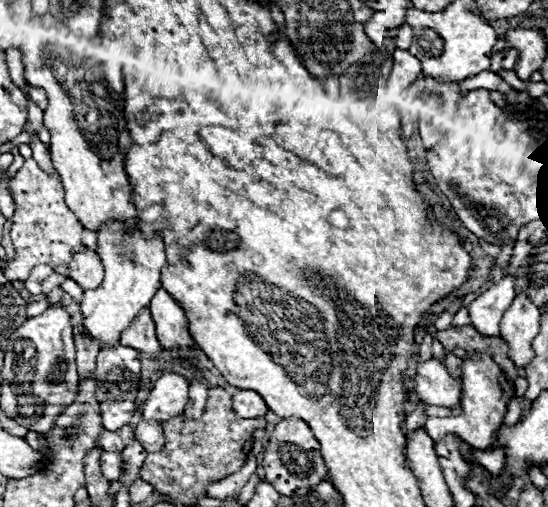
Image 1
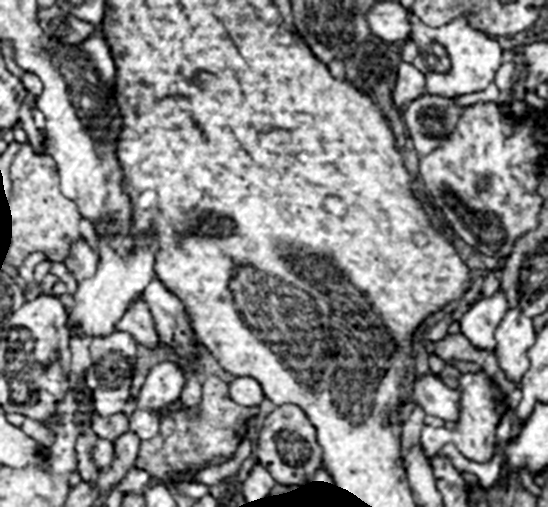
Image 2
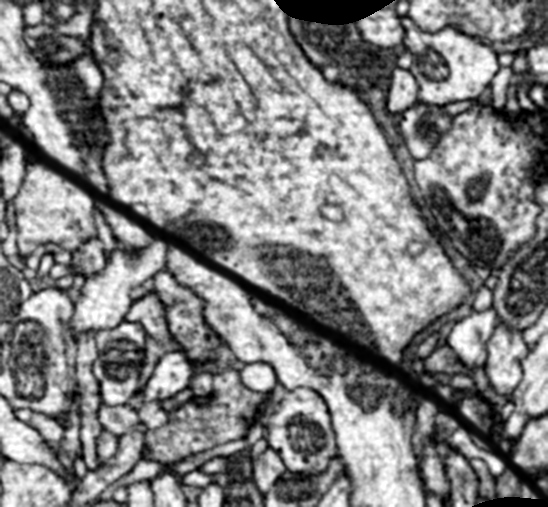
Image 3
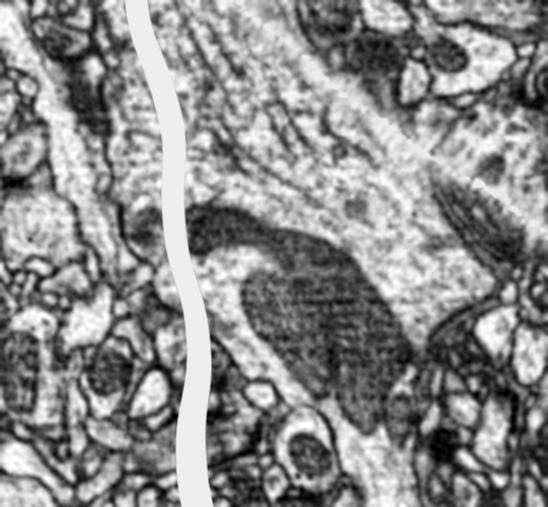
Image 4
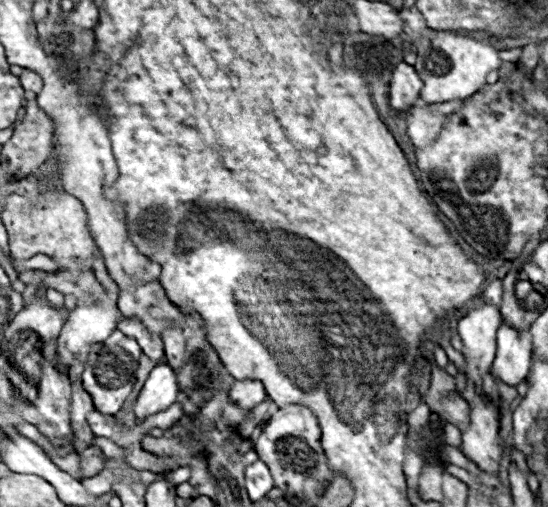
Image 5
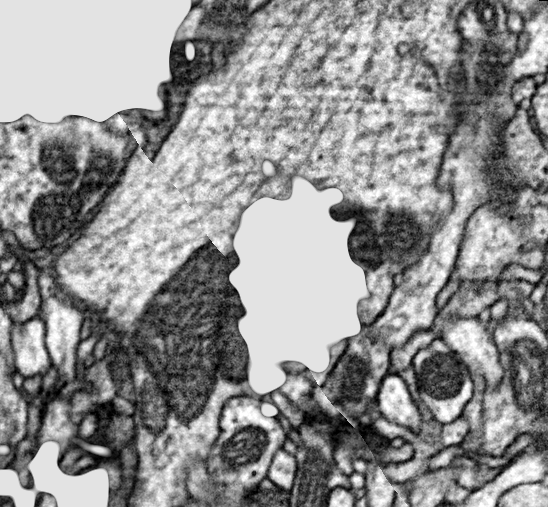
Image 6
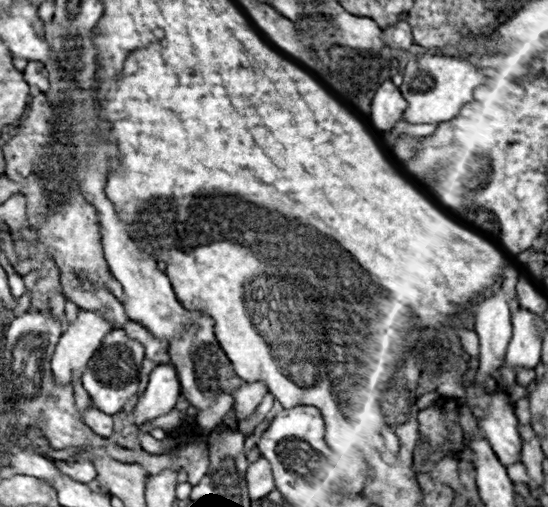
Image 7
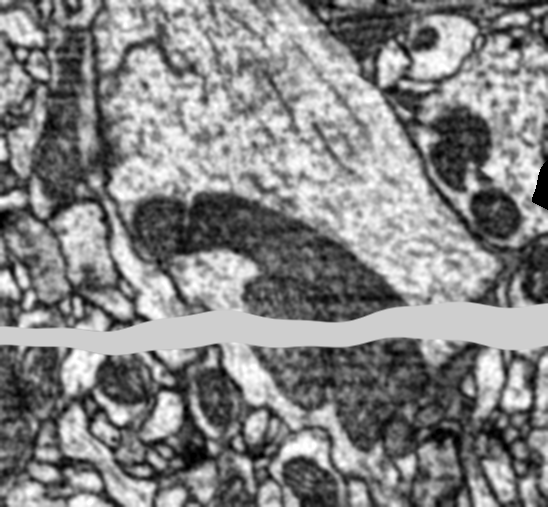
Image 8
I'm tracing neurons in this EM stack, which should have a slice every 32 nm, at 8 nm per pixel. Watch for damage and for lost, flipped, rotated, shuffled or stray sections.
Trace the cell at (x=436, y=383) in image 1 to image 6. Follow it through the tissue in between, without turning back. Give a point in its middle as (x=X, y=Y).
(x=81, y=403)

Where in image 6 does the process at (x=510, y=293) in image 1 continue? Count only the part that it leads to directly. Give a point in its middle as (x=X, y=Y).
(x=62, y=323)

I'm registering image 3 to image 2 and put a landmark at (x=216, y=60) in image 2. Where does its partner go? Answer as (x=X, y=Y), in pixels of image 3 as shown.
(x=209, y=69)

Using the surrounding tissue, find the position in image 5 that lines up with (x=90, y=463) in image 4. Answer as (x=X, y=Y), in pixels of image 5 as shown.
(x=95, y=459)

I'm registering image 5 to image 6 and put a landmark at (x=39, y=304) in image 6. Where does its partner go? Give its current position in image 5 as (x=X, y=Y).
(x=501, y=313)

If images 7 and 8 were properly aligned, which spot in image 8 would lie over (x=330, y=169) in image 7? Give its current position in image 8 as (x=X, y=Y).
(x=327, y=174)

